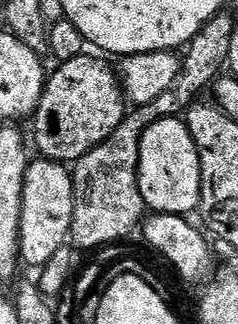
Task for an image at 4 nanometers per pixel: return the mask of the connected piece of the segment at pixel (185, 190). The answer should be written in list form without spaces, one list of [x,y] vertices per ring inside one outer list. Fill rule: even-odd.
[[[180,116],[147,127],[137,150],[137,182],[146,206],[155,213],[193,215],[201,204],[201,156],[188,125]]]

